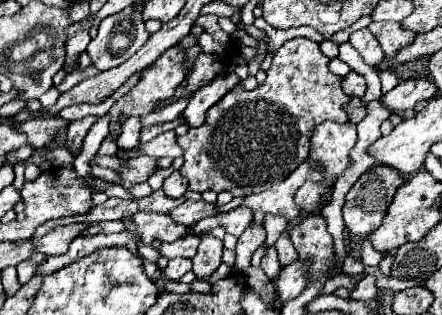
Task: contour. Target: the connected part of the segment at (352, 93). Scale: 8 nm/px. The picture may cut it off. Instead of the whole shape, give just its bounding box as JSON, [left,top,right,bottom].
[342,71,366,97]

